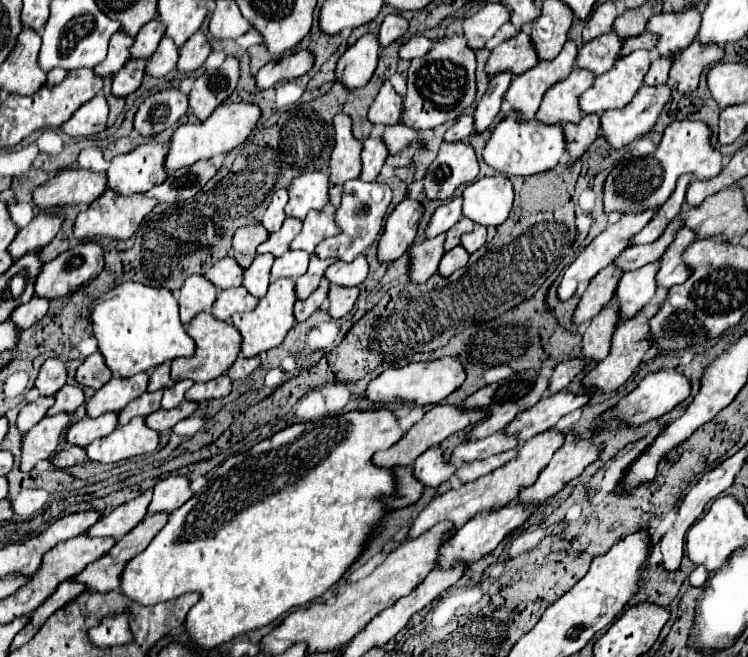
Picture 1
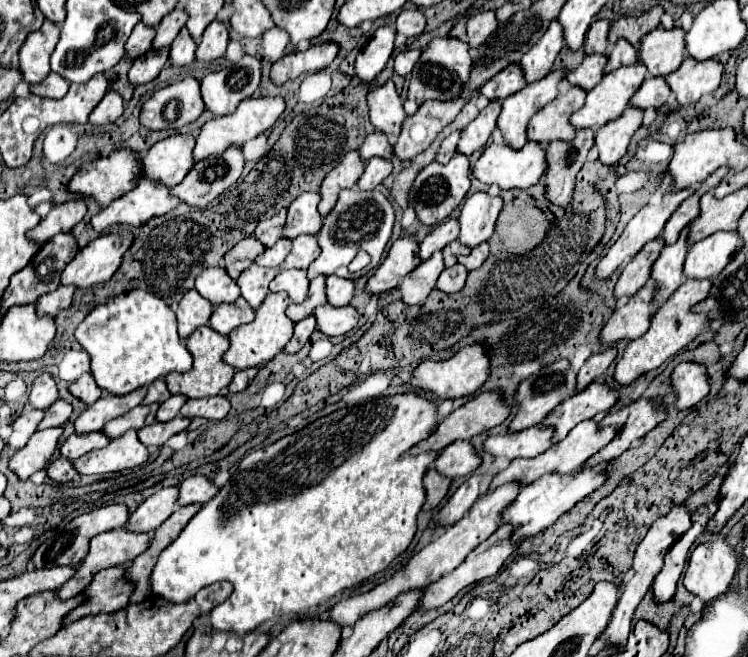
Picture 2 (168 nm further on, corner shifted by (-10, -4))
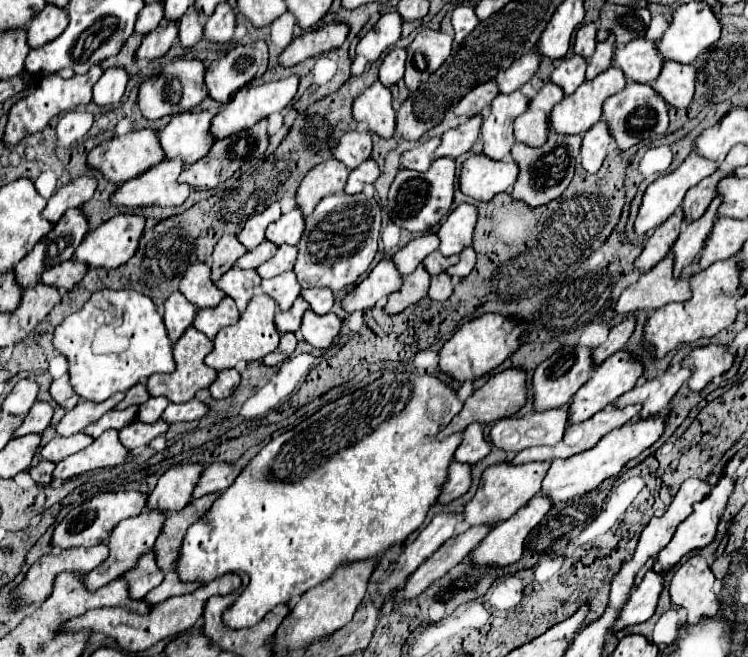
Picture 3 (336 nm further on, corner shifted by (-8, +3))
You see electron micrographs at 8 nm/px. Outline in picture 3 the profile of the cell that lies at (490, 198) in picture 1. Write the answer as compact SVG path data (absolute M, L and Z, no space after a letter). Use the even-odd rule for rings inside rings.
M470 204L458 206L438 228L436 236L440 240L438 252L442 256L460 254L464 248L470 246L472 234L476 224L476 208Z

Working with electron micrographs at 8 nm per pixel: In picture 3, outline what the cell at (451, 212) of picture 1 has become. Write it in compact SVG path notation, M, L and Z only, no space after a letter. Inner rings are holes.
M426 232L418 238L414 238L412 242L408 242L404 248L400 248L396 254L394 254L394 264L398 268L398 272L402 276L408 276L412 274L420 264L422 260L434 252L438 248L438 236L432 234L432 232Z

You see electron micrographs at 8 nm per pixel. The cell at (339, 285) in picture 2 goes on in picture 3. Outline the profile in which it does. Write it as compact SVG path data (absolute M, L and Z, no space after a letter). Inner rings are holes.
M306 288L300 292L300 296L310 304L310 310L318 316L328 314L334 304L334 294L330 294L328 288Z

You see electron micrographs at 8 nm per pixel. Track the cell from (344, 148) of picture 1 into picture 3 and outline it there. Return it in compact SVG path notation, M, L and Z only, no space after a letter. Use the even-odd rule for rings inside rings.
M334 158L312 168L296 190L296 206L300 208L302 216L304 218L310 216L310 212L314 210L314 204L318 204L318 200L322 200L322 196L344 190L348 174L350 174L350 170L342 168L342 164L338 164L338 160L334 160Z

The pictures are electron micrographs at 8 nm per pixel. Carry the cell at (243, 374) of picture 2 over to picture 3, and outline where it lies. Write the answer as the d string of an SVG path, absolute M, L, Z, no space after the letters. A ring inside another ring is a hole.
M222 370L222 372L218 372L218 376L216 376L216 380L210 384L210 396L212 398L216 398L216 400L220 400L220 398L228 398L234 390L236 390L236 386L238 386L238 382L240 382L240 374L238 374L238 370Z

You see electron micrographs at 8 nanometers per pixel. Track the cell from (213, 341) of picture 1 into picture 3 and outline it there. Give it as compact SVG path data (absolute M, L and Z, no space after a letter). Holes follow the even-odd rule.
M190 326L188 332L174 344L174 350L172 350L174 362L176 362L176 370L172 374L154 374L154 376L150 376L148 382L146 382L148 394L150 396L164 396L164 398L168 398L174 404L192 400L198 390L208 388L216 380L216 374L212 372L212 368L206 368L206 364L202 364L202 358L208 352L212 352L212 340L202 336L202 332L194 332L194 328Z

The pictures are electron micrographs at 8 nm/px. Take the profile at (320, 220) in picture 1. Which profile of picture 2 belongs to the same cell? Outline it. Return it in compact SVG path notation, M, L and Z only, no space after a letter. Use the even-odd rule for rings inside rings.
M300 235L294 239L290 255L284 259L280 269L306 269L320 255L318 235Z

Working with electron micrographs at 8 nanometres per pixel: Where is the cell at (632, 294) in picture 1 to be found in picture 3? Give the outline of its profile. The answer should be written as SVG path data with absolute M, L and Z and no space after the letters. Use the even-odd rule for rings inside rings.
M716 198L714 204L710 204L710 208L706 210L704 216L700 216L698 220L686 224L686 228L680 232L678 240L674 242L674 248L672 248L672 254L674 254L674 272L680 274L682 268L686 264L690 264L698 254L700 250L704 248L710 232L712 232L712 226L718 218L718 206L722 204L722 198Z

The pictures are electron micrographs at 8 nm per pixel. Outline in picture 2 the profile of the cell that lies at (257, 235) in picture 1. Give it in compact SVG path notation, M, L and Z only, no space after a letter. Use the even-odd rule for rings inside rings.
M254 235L242 239L240 243L236 243L236 247L232 247L232 251L228 251L228 255L224 255L224 265L226 271L232 279L238 279L240 273L250 267L254 263L254 259L264 253L264 245L260 241L256 241Z

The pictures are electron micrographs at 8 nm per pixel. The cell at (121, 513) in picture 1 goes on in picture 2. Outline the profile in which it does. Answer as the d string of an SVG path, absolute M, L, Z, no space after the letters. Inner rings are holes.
M166 487L148 497L128 519L126 529L136 533L152 533L166 521L176 509L176 491L178 487Z

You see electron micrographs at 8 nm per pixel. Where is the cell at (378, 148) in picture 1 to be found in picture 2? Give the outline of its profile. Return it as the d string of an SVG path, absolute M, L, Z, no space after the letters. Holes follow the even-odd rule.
M370 159L366 163L366 171L364 175L360 177L358 181L358 187L360 189L366 189L366 191L372 191L376 189L378 185L382 185L382 181L392 173L392 163L386 161L386 159Z

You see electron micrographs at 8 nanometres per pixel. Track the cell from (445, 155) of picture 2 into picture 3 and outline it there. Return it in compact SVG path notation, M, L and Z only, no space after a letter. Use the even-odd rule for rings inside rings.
M430 138L424 144L418 144L400 154L400 168L410 168L416 172L426 172L434 160L434 148L438 148L438 138Z

